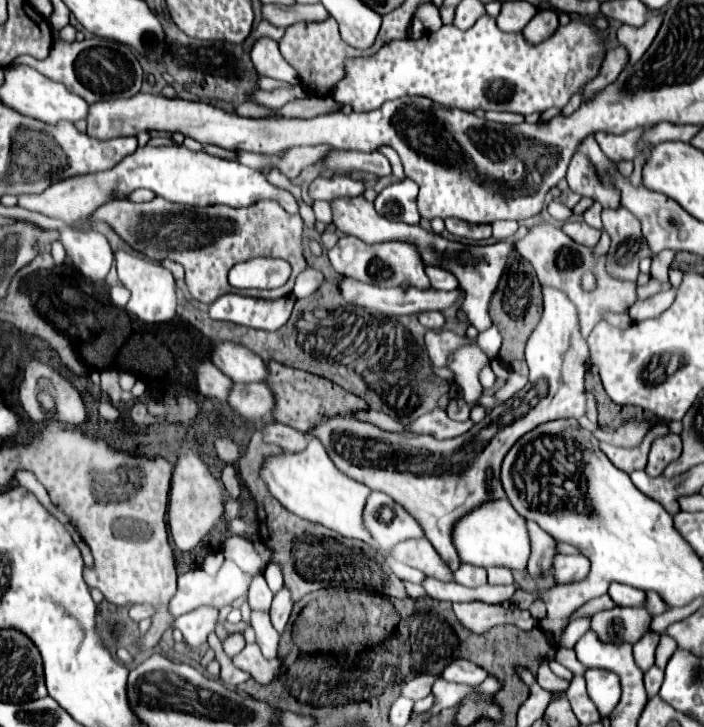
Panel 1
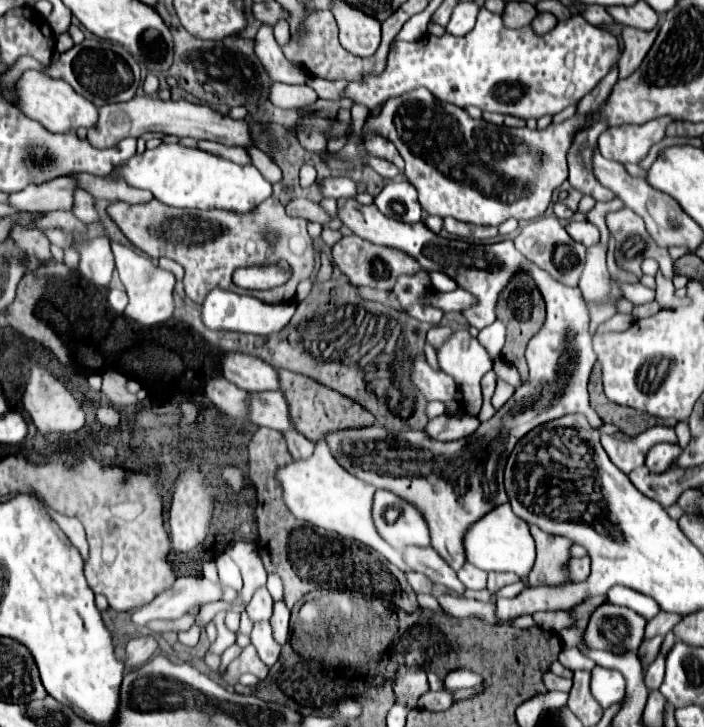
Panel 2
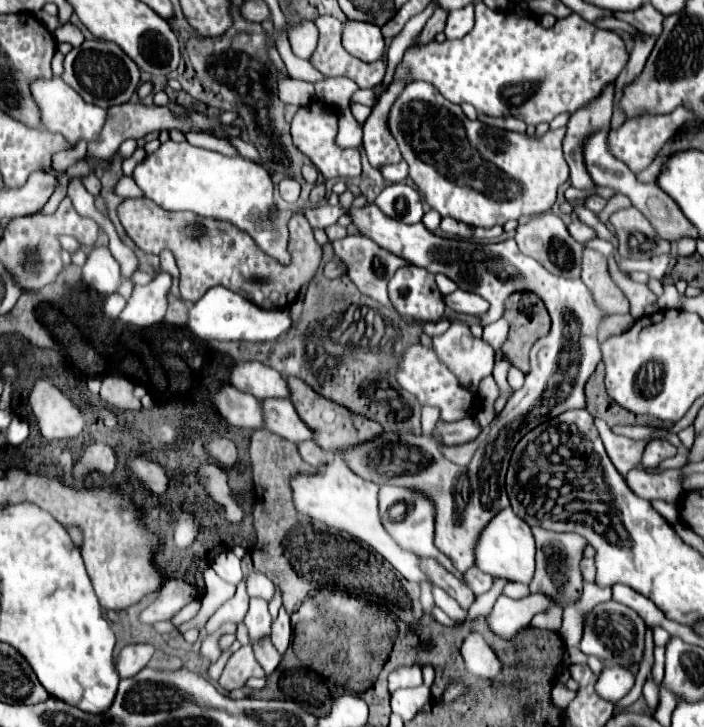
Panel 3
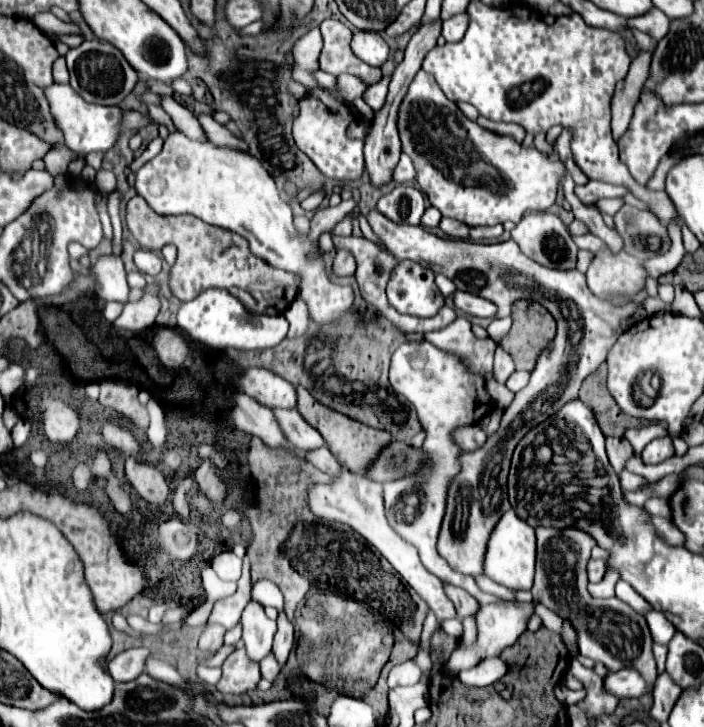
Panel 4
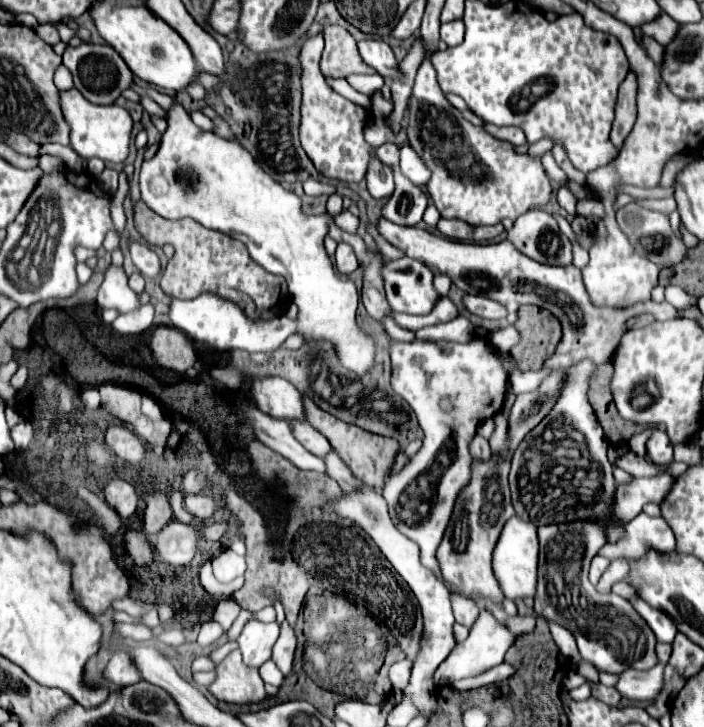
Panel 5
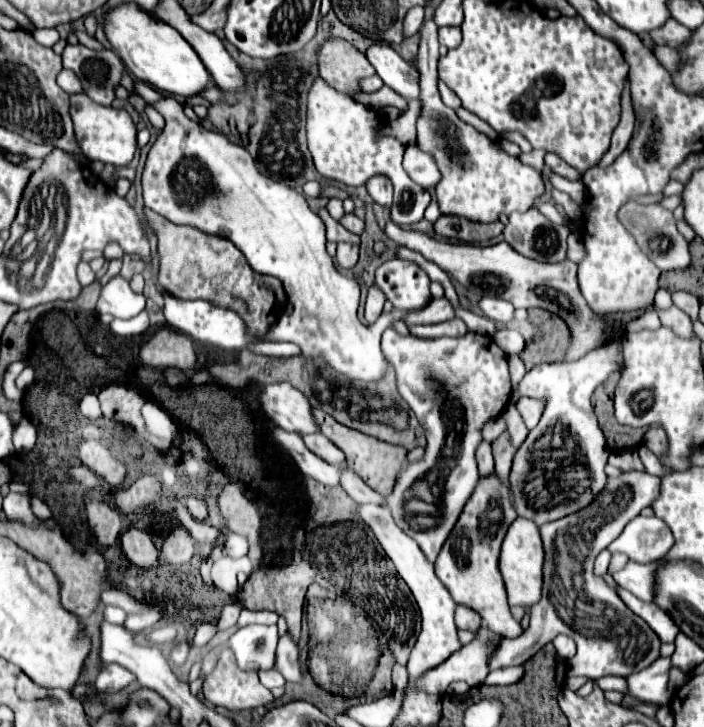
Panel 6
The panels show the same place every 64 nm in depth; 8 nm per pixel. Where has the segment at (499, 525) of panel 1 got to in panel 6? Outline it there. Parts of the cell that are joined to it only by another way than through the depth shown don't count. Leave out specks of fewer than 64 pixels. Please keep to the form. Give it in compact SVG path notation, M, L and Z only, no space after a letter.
M518 516L508 528L500 552L500 572L506 584L510 606L532 608L534 604L538 604L538 598L542 596L542 568L544 568L544 548L540 530L534 522Z

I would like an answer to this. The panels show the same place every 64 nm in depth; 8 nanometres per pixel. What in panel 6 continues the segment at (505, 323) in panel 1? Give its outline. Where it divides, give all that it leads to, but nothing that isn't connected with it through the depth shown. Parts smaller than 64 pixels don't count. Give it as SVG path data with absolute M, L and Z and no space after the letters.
M532 308L530 310L530 322L538 324L542 328L542 334L536 336L524 352L520 352L520 358L526 366L536 366L542 362L562 362L564 352L570 346L570 328L568 324L546 310Z

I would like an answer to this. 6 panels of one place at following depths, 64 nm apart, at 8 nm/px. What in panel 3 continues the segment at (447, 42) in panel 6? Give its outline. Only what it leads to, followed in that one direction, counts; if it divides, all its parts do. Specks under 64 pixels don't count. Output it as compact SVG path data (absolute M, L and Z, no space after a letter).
M468 4L466 8L460 8L460 10L454 10L448 14L444 34L450 40L464 38L472 30L472 26L474 26L474 6Z

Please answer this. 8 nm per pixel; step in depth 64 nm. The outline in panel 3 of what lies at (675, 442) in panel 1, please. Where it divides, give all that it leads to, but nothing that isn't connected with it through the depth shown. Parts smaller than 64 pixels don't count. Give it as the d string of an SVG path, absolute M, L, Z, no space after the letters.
M652 440L642 454L642 464L648 468L656 468L664 458L670 458L674 454L676 448L668 440Z

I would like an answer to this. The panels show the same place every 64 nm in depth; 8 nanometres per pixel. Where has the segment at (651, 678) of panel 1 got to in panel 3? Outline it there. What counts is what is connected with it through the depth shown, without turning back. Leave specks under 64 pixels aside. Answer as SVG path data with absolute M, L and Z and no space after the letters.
M654 646L654 668L652 668L652 676L654 680L660 684L664 678L664 648L662 646Z

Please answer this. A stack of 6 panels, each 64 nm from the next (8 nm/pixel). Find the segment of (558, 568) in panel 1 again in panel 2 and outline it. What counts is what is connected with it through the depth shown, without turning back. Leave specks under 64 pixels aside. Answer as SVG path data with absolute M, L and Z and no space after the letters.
M584 556L584 558L572 558L568 562L568 568L570 568L570 578L574 582L582 582L590 576L590 558Z

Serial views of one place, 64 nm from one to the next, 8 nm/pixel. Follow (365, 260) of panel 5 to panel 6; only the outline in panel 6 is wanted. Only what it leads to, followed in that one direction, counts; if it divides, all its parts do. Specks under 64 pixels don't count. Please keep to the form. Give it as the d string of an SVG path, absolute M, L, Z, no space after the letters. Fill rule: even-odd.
M320 208L318 216L324 220L324 224L326 224L326 228L328 228L328 240L330 240L330 242L354 242L354 244L360 242L360 236L356 236L356 234L348 232L346 228L342 228L340 222L334 220L334 218L328 214L326 208ZM372 286L372 288L368 290L364 311L364 318L366 318L368 322L376 322L376 320L378 320L378 316L382 314L384 300L386 300L386 296L384 296L382 290L378 290L378 286Z

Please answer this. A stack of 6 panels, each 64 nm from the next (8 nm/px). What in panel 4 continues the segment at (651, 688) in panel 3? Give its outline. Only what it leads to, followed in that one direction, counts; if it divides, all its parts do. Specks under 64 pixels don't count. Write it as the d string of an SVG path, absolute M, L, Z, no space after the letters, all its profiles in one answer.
M536 528L538 558L536 580L532 586L534 602L554 610L562 620L568 620L578 634L578 648L582 656L602 662L608 670L618 672L622 668L636 668L642 678L652 684L658 676L656 660L652 654L652 634L642 614L622 604L618 598L594 598L588 592L586 564L594 546L594 538L578 528Z

